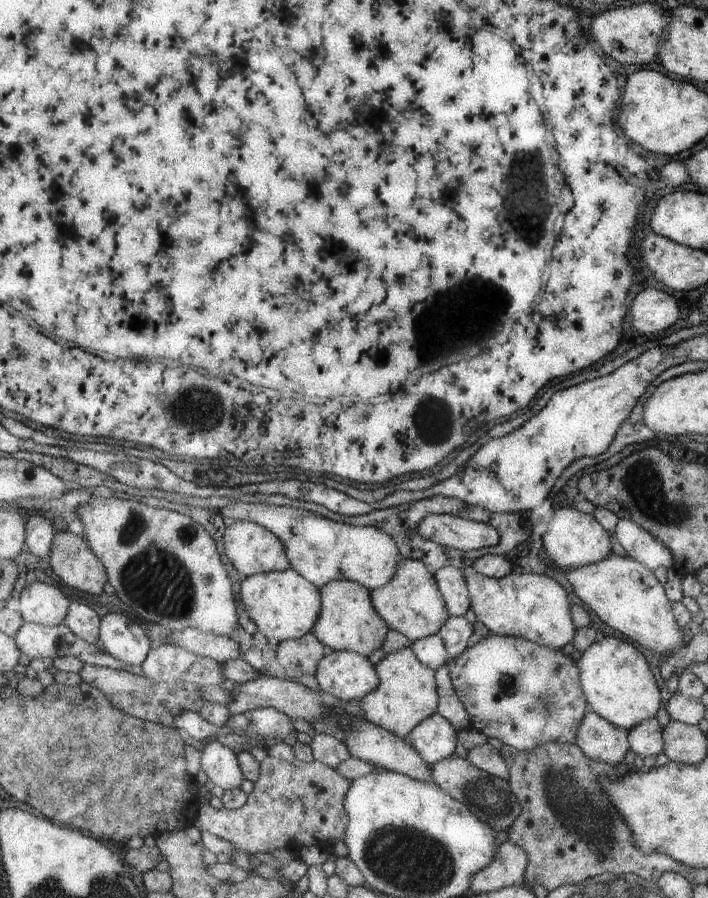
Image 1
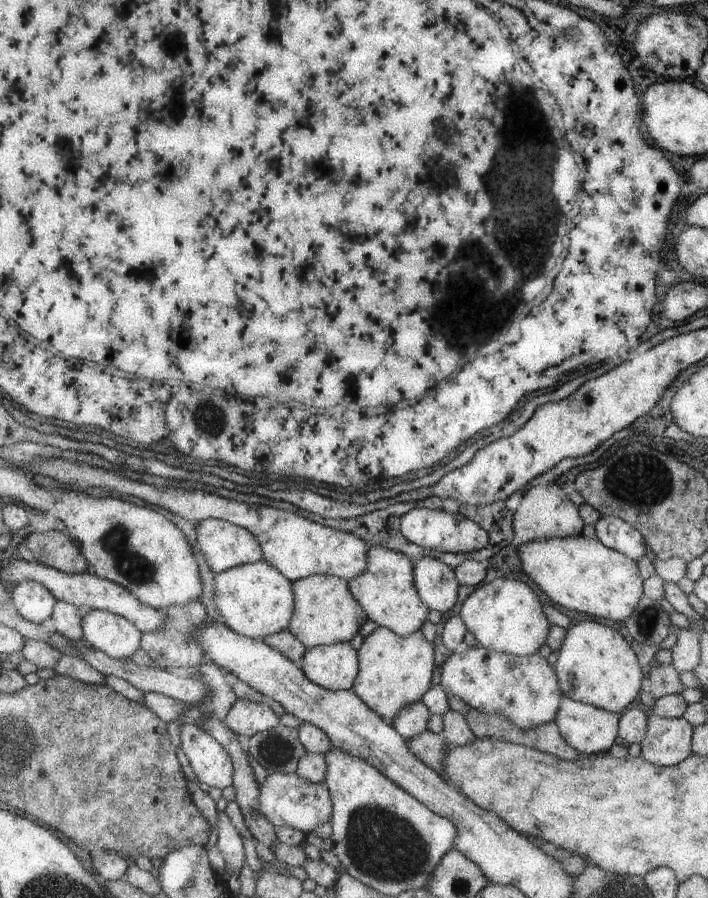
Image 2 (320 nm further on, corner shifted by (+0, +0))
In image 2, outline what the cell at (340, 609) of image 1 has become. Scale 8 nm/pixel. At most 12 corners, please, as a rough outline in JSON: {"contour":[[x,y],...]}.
{"contour":[[294,580],[287,630],[306,649],[349,642],[367,620],[348,582]]}

